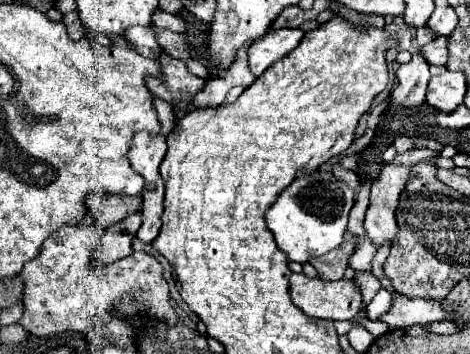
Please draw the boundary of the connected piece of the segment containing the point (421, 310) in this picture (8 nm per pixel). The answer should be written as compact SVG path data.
M404 295L394 297L390 313L382 317L382 321L390 325L390 329L410 327L414 323L444 321L444 319L454 319L454 317L440 303L428 303L424 299L408 299Z

